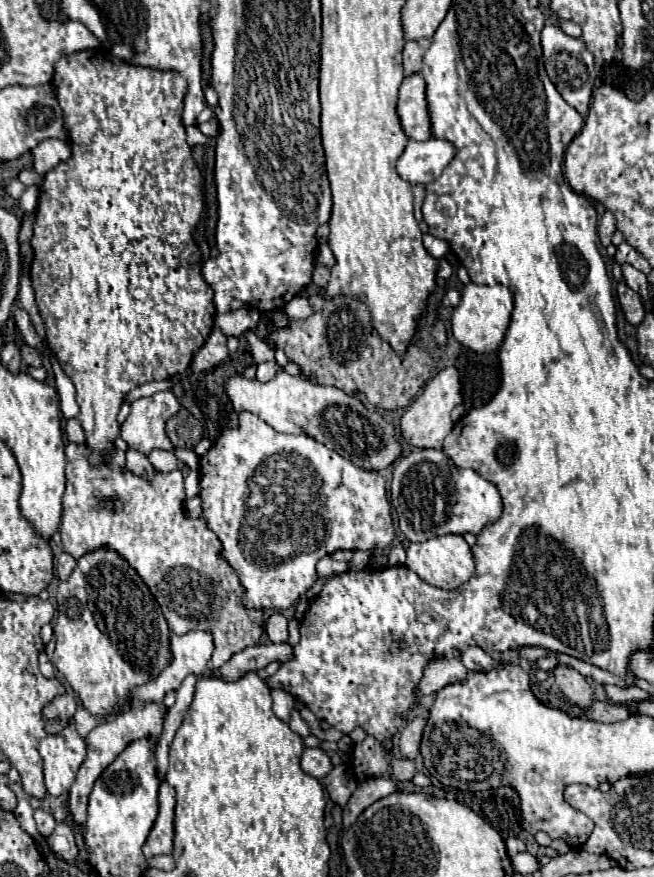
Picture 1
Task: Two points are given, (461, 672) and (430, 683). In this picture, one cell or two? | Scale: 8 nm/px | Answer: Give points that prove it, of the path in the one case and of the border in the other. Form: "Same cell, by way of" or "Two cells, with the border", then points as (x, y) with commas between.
Same cell, by way of (440, 677)

